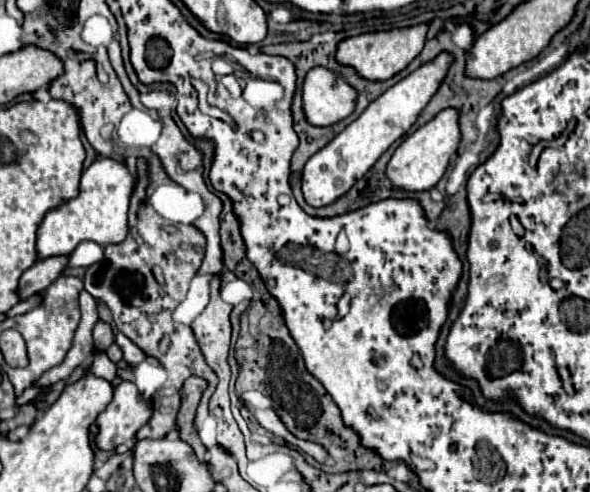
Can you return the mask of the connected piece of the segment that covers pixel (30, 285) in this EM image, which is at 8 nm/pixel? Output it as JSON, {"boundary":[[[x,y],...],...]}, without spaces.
{"boundary":[[[51,258],[51,262],[35,262],[19,278],[19,298],[27,300],[29,296],[43,292],[65,270],[65,266],[67,262],[63,262],[63,258]]]}

